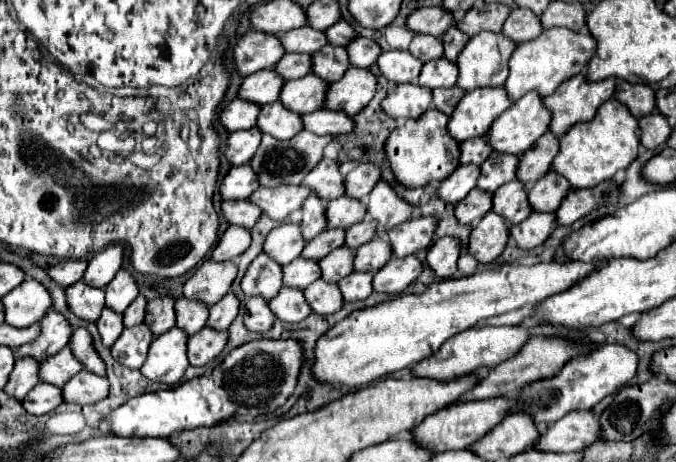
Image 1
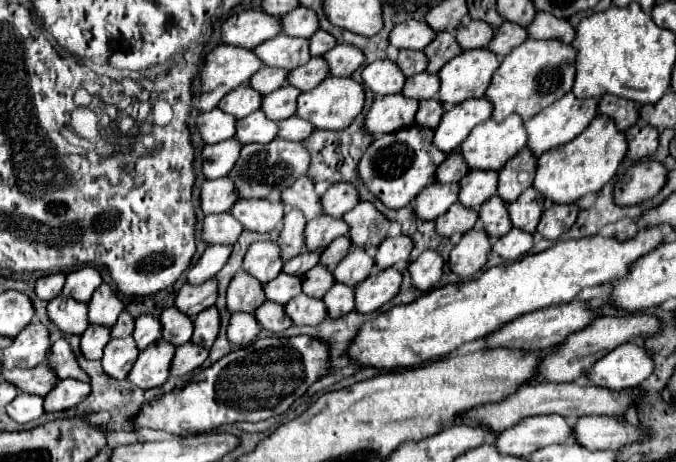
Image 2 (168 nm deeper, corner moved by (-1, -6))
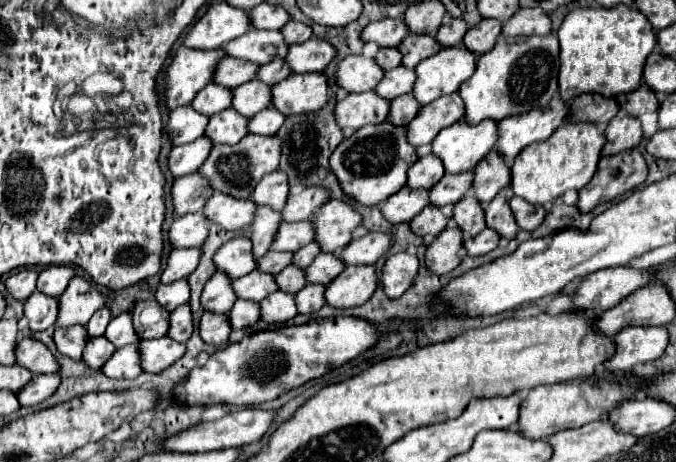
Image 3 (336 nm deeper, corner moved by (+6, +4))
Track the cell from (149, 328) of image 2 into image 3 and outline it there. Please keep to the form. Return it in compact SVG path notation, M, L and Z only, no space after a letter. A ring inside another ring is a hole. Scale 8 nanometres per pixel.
M123 312L123 314L115 316L115 318L109 322L109 328L107 328L105 336L107 336L107 340L113 342L117 348L139 342L139 336L137 336L137 332L135 332L135 328L133 328L133 314L131 314L131 312Z

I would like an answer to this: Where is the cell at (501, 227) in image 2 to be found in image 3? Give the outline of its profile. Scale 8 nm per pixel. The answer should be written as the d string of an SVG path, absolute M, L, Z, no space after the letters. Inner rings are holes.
M467 192L457 204L453 212L453 222L463 230L465 236L475 236L487 228L485 212L473 192Z

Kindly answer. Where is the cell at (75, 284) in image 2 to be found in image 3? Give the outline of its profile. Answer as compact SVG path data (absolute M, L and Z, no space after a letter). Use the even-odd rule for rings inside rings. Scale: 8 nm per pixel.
M49 266L39 274L37 280L37 290L49 294L49 296L61 296L65 288L69 286L69 280L75 276L73 268L65 266Z

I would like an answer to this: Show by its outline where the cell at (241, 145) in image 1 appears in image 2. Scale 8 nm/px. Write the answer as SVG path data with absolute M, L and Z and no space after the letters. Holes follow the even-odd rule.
M234 138L202 148L202 174L208 180L222 178L236 164L240 144Z

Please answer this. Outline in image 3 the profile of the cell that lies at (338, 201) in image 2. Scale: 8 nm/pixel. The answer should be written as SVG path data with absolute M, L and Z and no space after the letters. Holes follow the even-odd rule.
M309 186L297 196L289 196L287 206L281 210L285 222L299 222L309 220L315 212L315 208L321 208L329 200L331 192L323 186Z

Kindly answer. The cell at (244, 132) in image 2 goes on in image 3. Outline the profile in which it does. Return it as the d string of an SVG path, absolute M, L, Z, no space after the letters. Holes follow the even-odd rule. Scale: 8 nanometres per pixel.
M229 108L229 110L217 112L211 116L205 134L215 144L237 144L245 134L249 134L247 122L249 122L249 118L241 116L239 112L233 112L233 108Z

